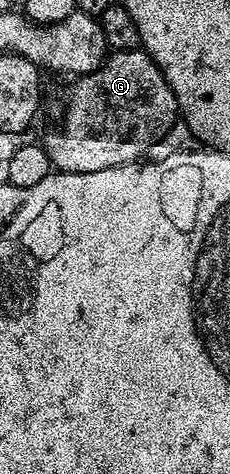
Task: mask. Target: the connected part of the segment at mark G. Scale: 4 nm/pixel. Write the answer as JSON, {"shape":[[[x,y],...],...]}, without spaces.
{"shape":[[[143,49],[136,51],[113,51],[106,58],[98,71],[92,71],[89,75],[80,76],[76,80],[77,83],[69,91],[69,100],[65,103],[65,116],[61,119],[61,127],[57,127],[54,131],[49,131],[43,138],[43,146],[47,157],[53,162],[54,168],[58,172],[70,175],[71,173],[95,173],[103,169],[111,169],[112,167],[127,167],[136,164],[138,161],[144,160],[148,156],[149,150],[157,141],[159,141],[171,129],[173,123],[179,119],[177,102],[175,101],[175,93],[171,89],[171,85],[165,80],[165,74],[159,69],[159,65],[155,65],[155,61]]]}

